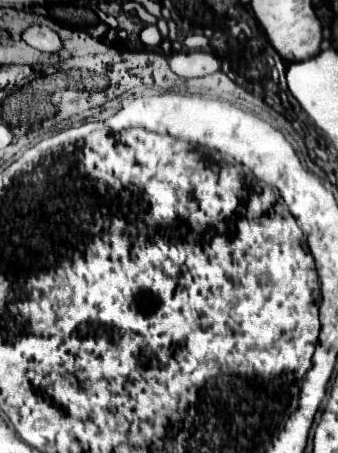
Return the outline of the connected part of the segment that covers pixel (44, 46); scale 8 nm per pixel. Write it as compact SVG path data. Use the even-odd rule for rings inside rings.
M29 26L23 32L23 40L41 52L57 52L61 48L61 40L49 26Z

